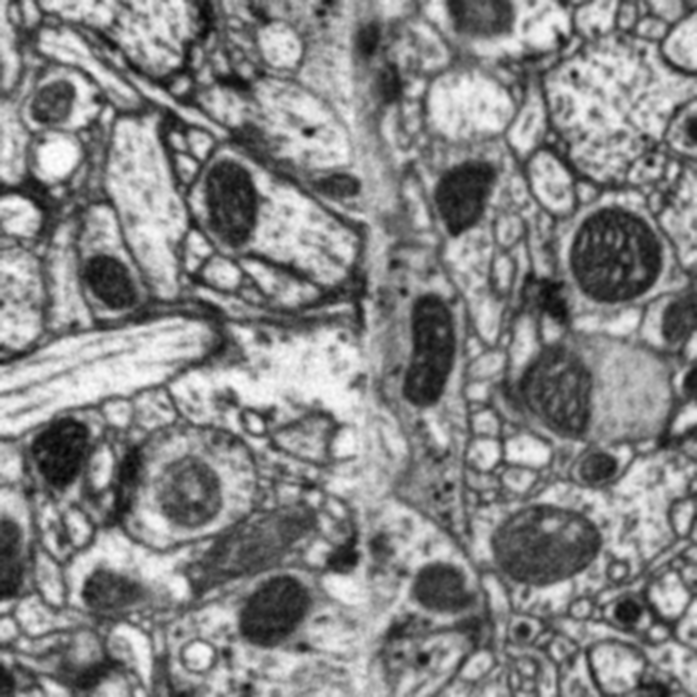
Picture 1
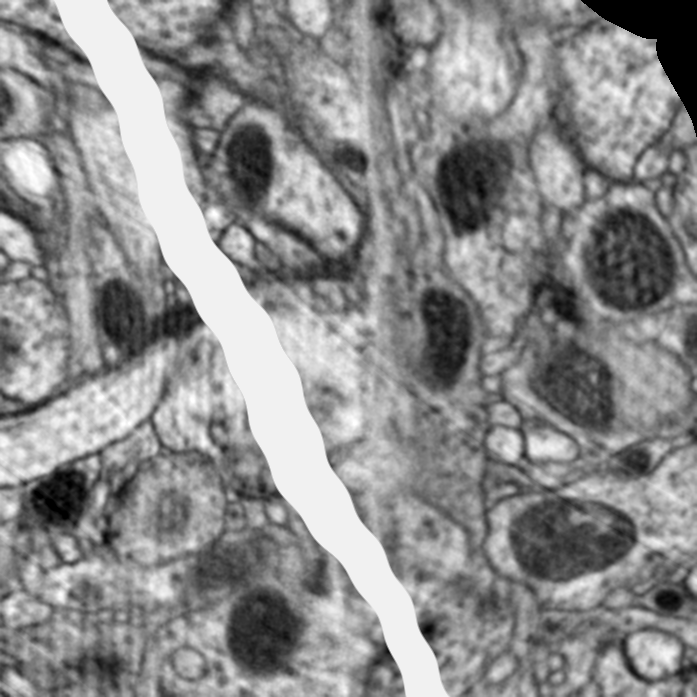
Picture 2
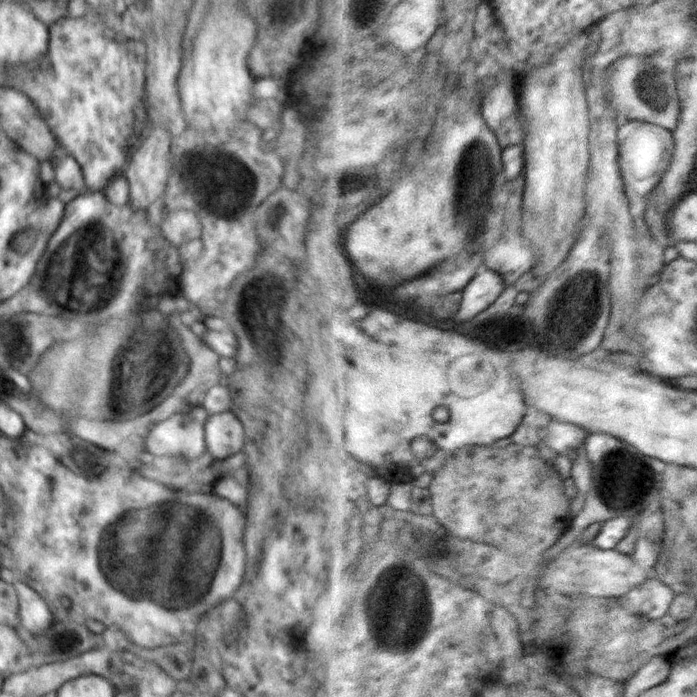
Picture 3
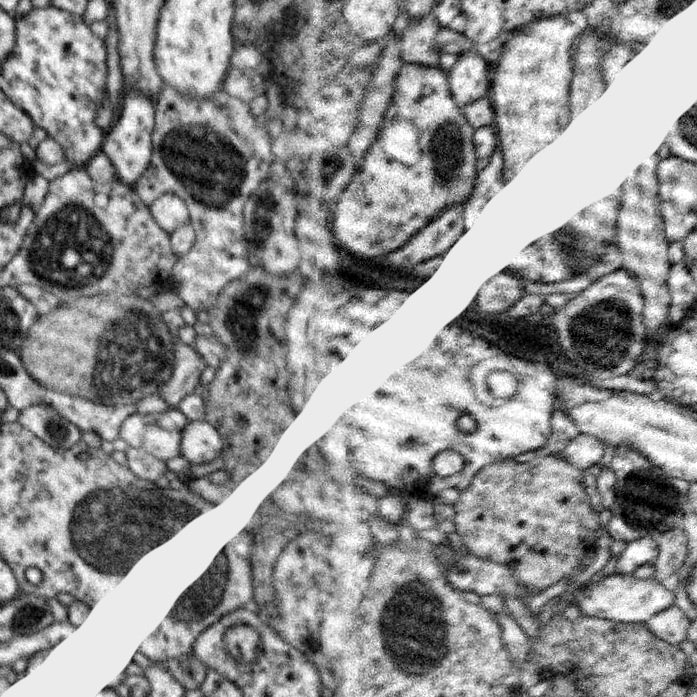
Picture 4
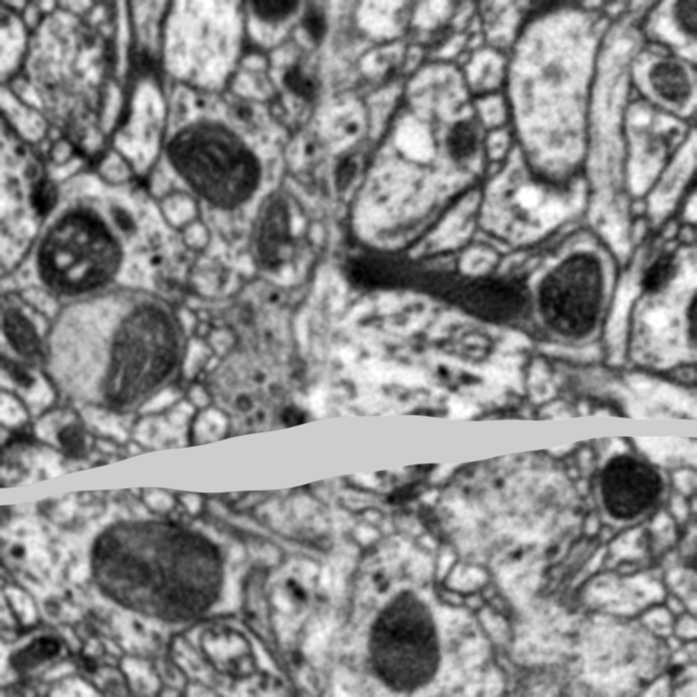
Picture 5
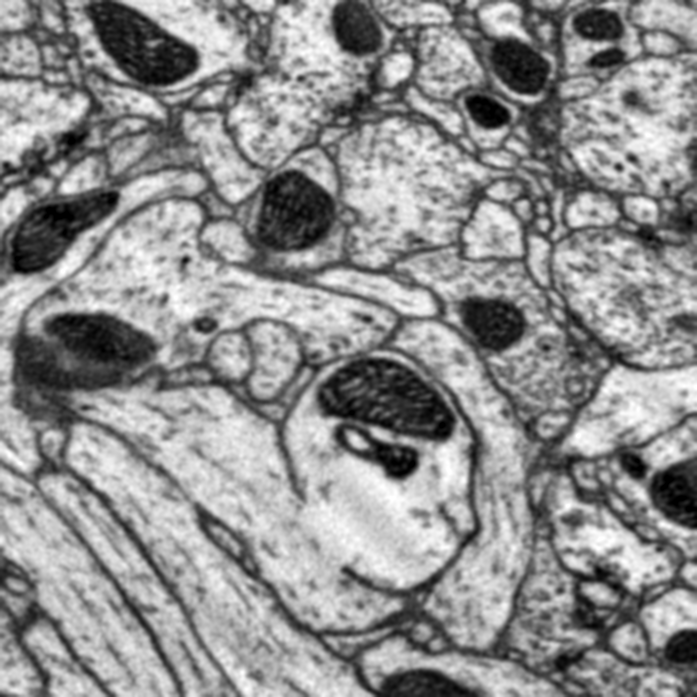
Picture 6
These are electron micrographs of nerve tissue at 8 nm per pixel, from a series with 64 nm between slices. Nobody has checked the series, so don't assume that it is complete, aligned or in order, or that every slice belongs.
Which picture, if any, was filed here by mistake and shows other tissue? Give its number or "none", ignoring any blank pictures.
6

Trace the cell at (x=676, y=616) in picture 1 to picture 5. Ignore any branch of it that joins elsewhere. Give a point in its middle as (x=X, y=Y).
(x=24, y=605)

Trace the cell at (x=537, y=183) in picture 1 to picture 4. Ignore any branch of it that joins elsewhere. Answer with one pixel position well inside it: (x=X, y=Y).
(x=129, y=145)

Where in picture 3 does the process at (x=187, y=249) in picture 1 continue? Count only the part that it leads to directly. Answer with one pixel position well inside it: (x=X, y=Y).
(x=510, y=252)

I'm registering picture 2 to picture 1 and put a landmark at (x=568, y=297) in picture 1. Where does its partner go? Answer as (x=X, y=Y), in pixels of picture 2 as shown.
(x=580, y=303)

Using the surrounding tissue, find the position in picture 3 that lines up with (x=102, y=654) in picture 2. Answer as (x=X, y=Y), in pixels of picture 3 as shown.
(x=563, y=640)

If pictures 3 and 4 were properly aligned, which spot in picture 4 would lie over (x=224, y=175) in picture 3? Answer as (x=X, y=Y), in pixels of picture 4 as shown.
(x=214, y=159)

